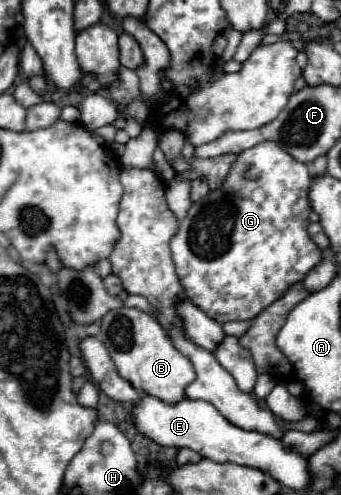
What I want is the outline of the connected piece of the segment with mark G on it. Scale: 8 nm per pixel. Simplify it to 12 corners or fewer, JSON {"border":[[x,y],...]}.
{"border":[[242,151],[170,243],[186,297],[248,321],[324,259],[312,177]]}

